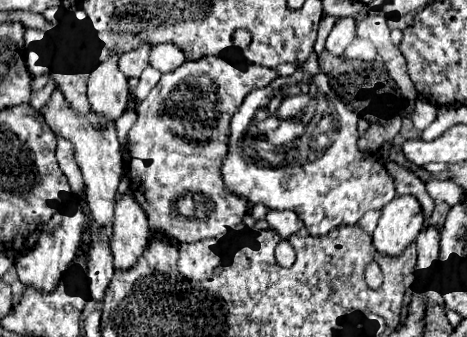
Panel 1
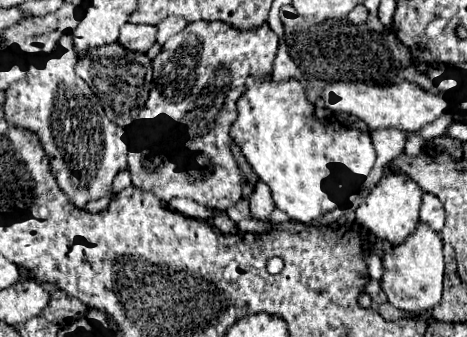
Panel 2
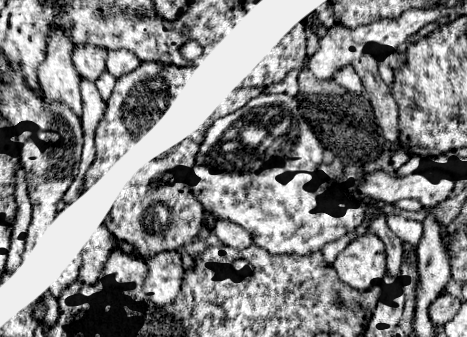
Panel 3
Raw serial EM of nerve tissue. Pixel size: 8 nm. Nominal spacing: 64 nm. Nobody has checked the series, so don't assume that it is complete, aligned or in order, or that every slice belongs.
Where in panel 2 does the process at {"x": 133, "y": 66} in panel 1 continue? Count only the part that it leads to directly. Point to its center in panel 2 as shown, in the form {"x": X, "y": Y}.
{"x": 140, "y": 39}

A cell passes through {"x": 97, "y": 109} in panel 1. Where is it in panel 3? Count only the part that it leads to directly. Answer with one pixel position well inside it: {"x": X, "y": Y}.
{"x": 61, "y": 82}

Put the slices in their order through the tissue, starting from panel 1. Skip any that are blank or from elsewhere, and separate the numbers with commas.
1, 3, 2

